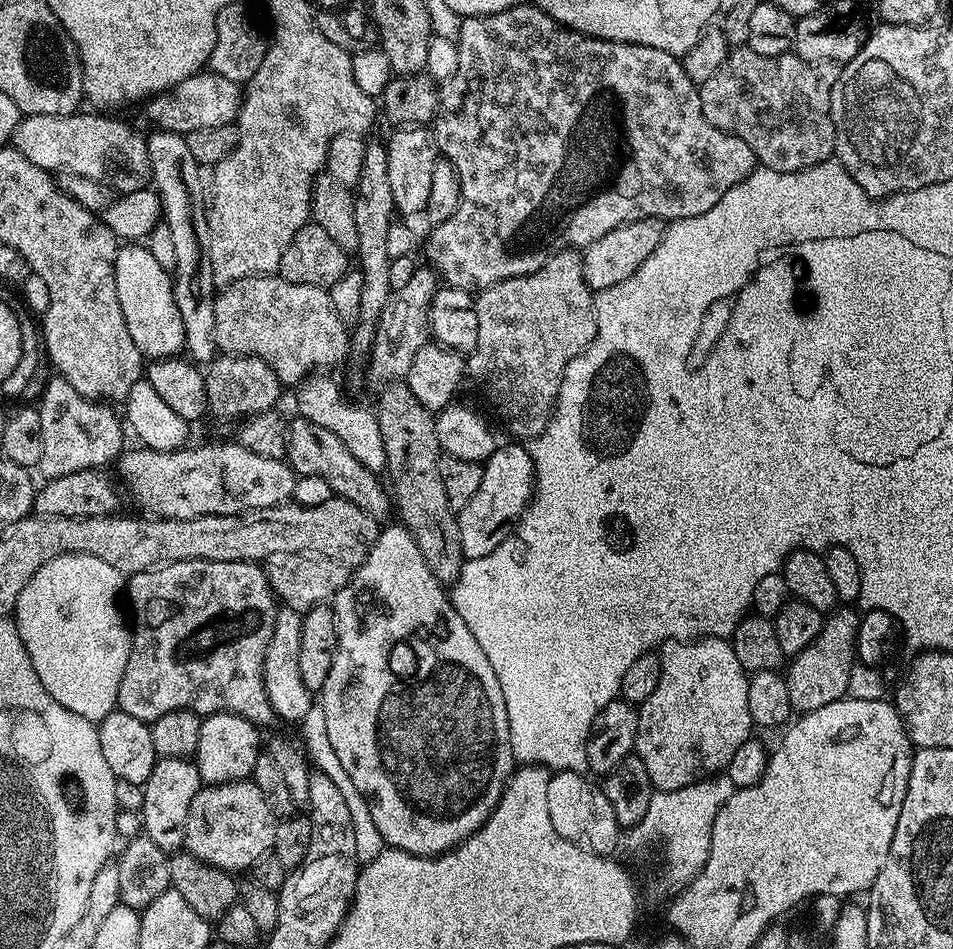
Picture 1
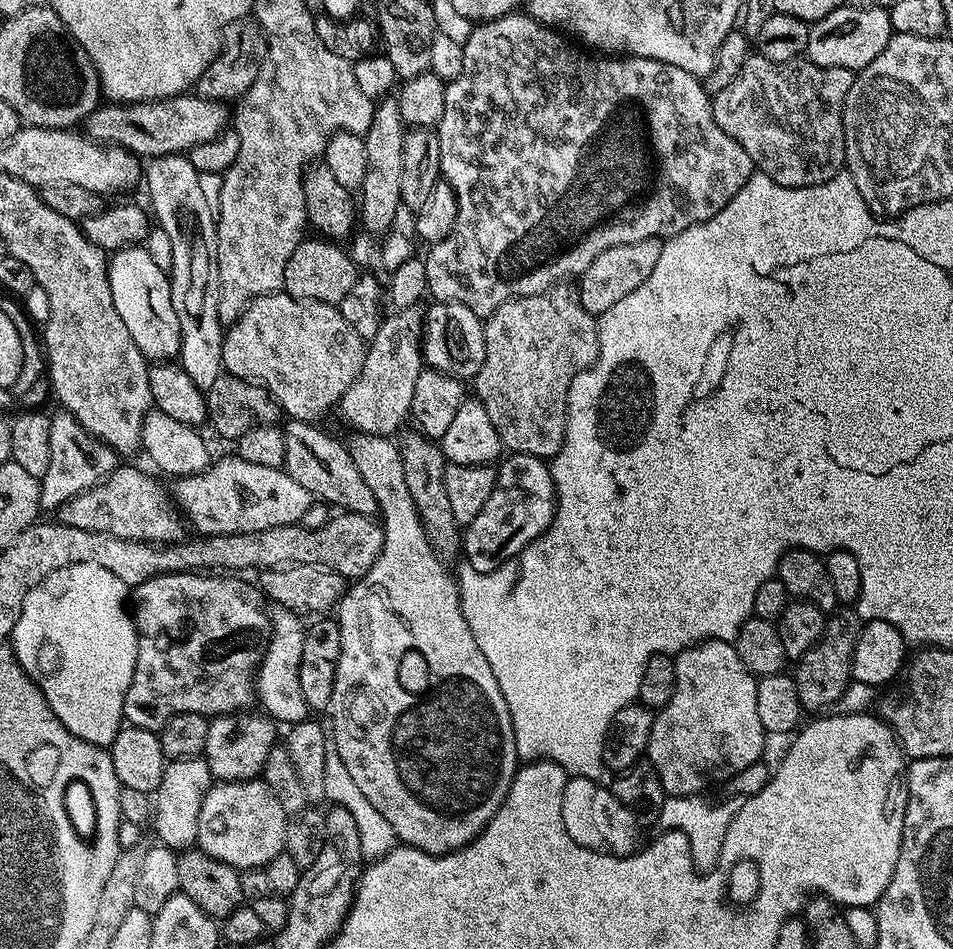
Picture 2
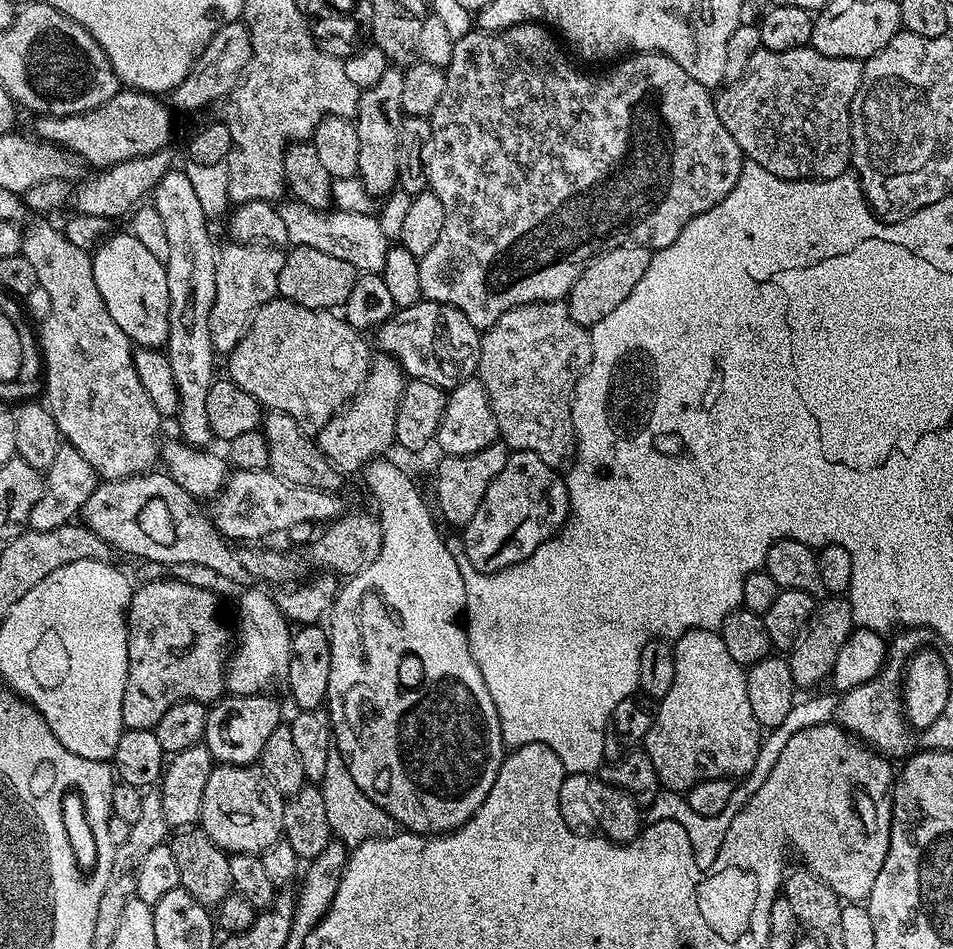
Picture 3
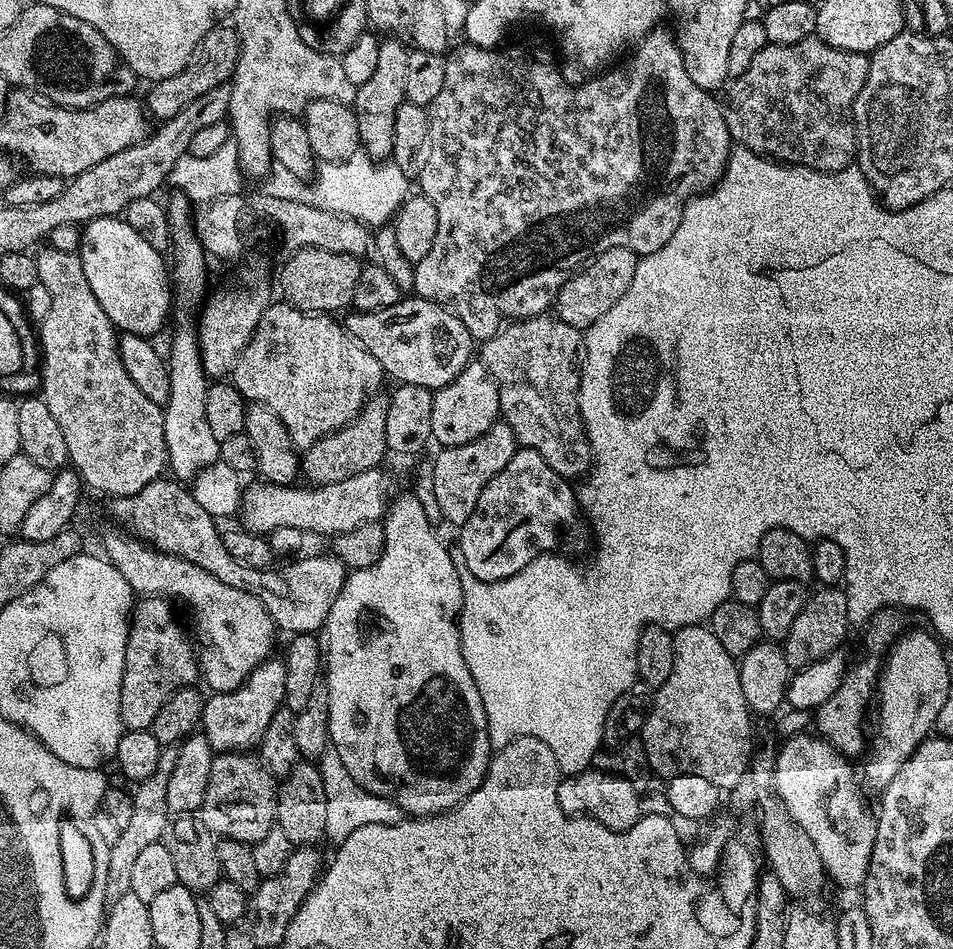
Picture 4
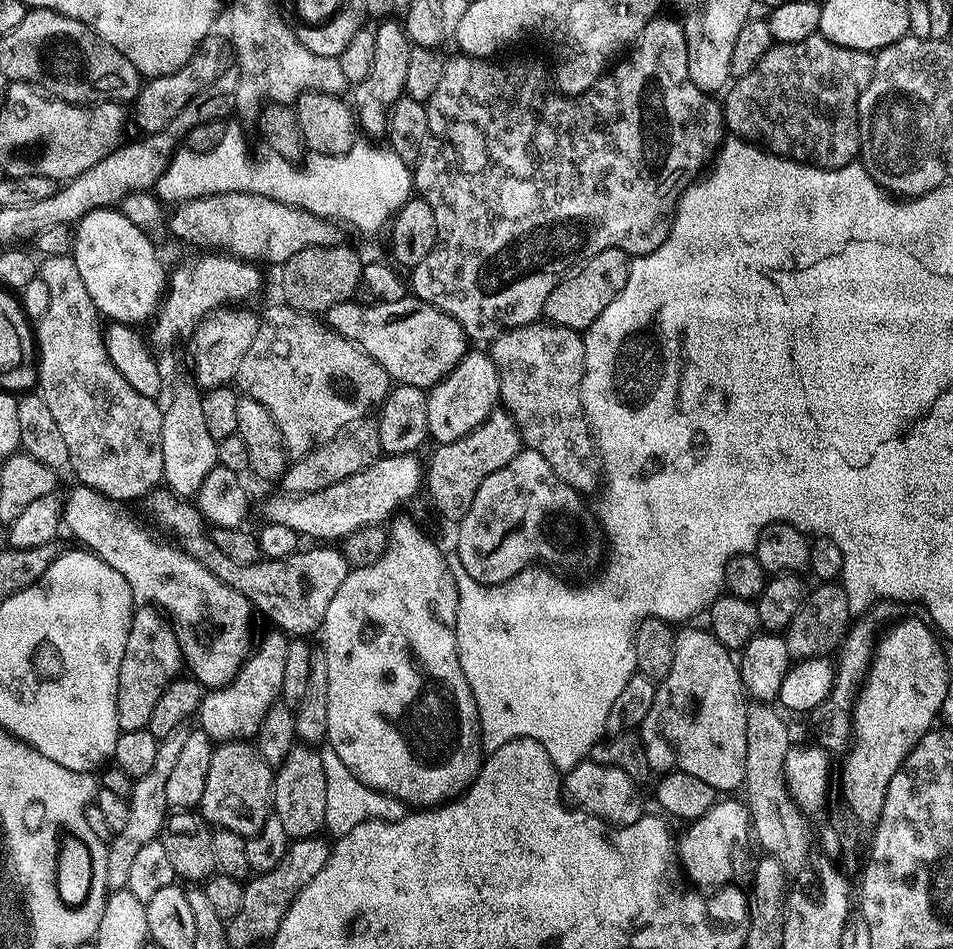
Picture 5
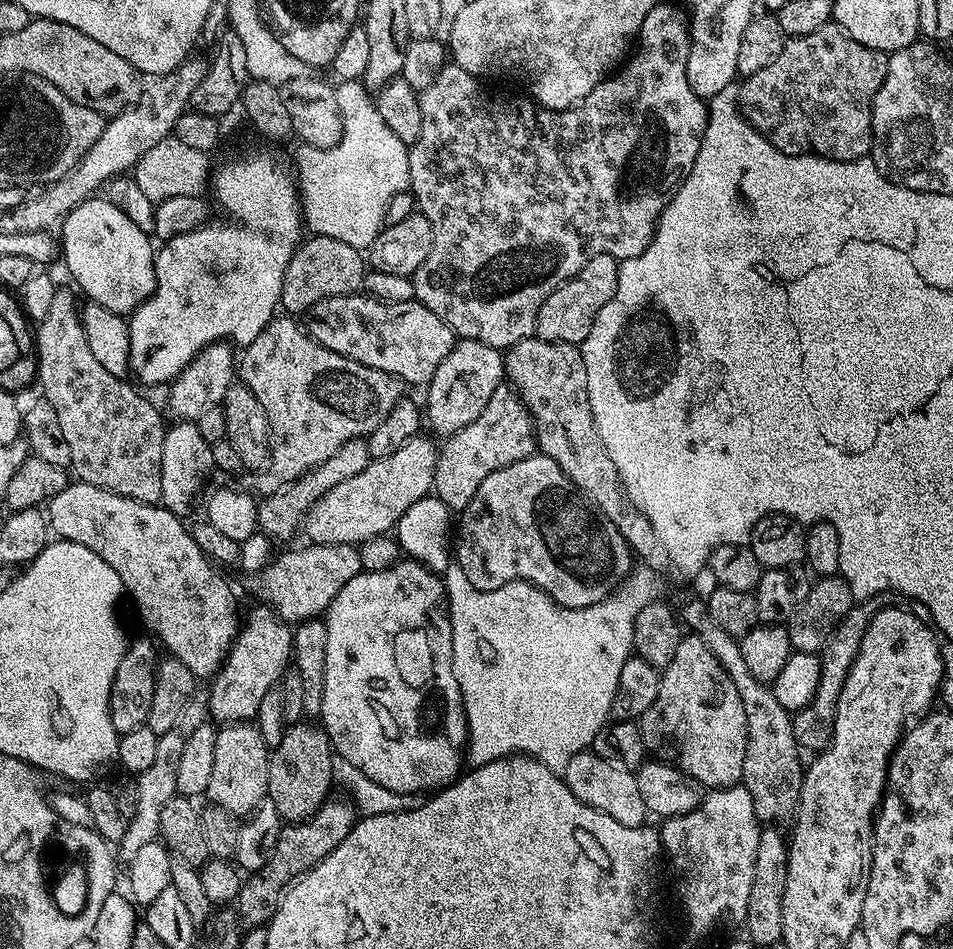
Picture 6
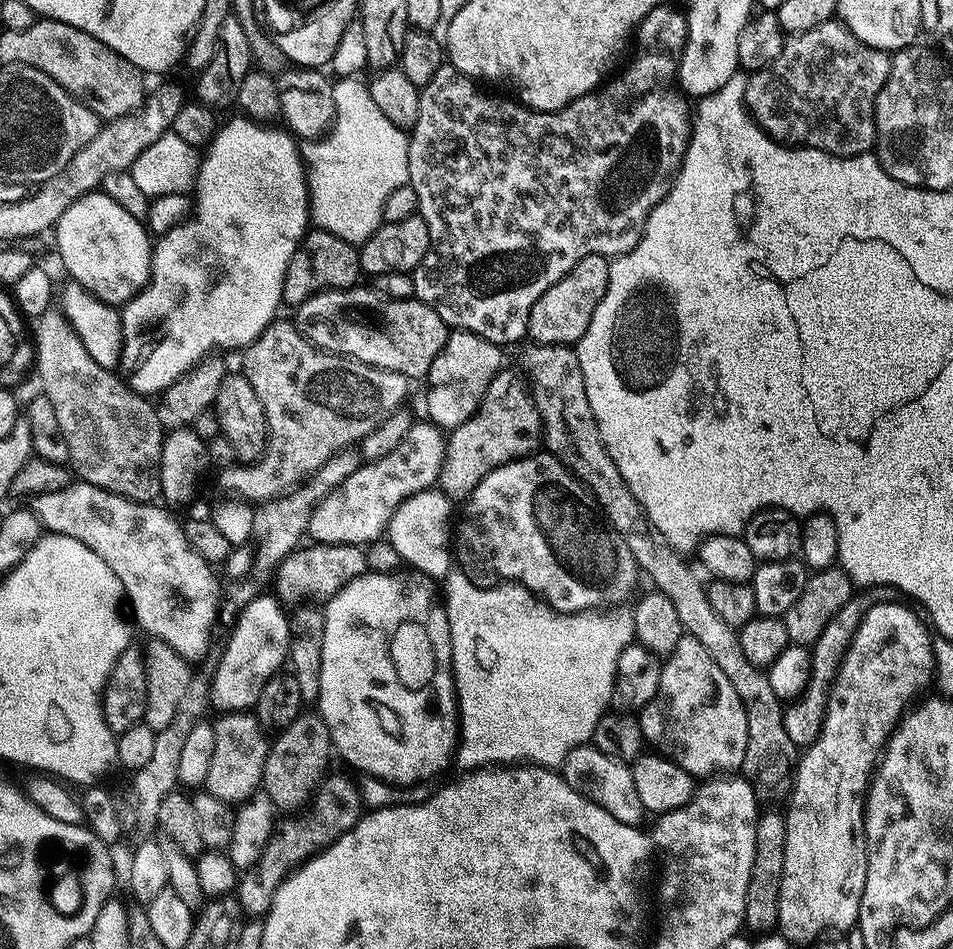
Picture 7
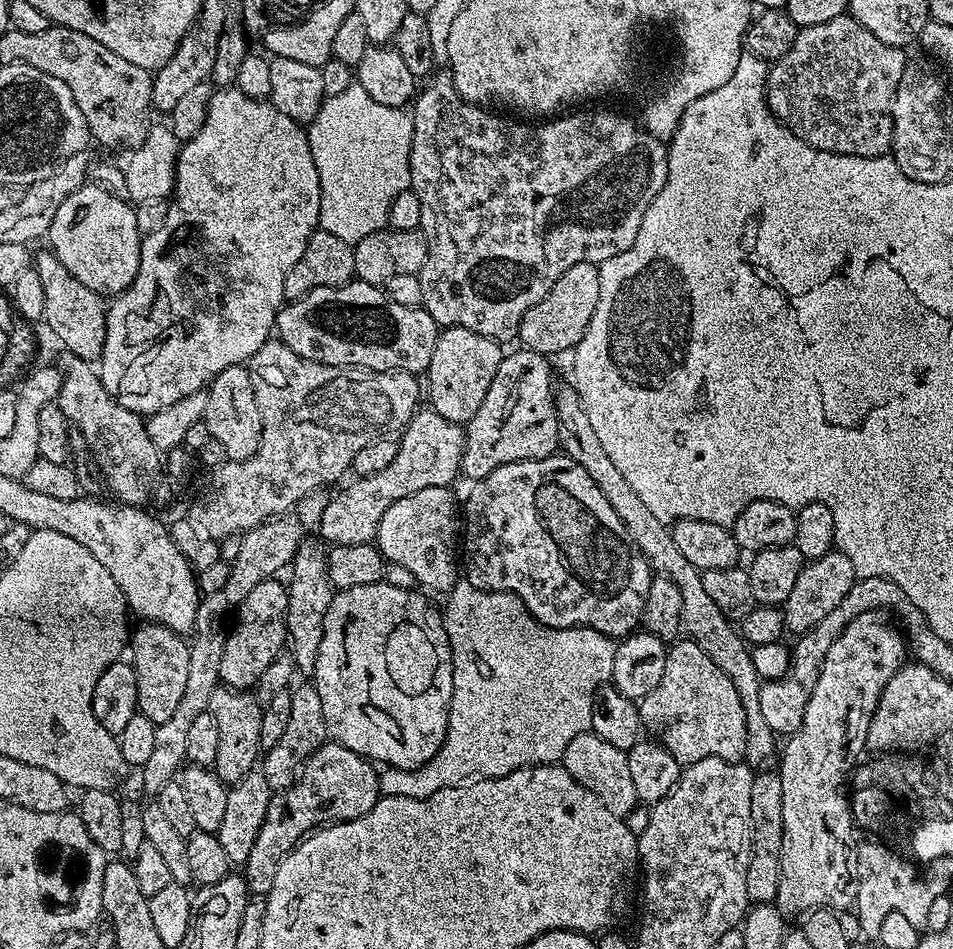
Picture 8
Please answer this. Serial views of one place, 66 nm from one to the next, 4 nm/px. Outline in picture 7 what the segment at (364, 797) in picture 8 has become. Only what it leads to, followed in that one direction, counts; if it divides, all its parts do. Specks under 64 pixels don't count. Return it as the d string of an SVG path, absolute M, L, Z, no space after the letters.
M340 772L334 773L333 776L325 775L316 785L312 799L303 811L296 815L285 815L288 817L279 821L278 830L273 831L266 842L258 862L239 873L234 895L245 913L252 918L263 917L274 902L274 894L278 886L282 886L284 879L291 872L295 872L305 860L316 855L321 848L328 847L342 834L349 832L365 812L364 795L357 781L355 784L350 777L343 776Z

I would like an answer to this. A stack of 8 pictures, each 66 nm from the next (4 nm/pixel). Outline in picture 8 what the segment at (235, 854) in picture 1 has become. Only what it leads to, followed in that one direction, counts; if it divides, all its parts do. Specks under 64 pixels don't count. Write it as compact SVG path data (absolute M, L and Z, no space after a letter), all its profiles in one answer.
M221 686L214 690L214 694L210 694L207 711L214 714L218 722L218 758L214 773L223 784L234 785L249 776L261 759L263 707L251 691Z

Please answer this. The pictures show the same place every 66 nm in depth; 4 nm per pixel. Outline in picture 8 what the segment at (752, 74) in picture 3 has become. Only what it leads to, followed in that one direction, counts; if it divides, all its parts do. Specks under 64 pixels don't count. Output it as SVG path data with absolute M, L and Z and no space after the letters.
M845 14L838 18L830 18L830 22L822 22L818 26L801 28L796 33L793 45L780 58L774 61L768 70L768 80L764 83L764 95L766 97L766 106L776 115L780 123L785 124L799 140L806 142L814 150L823 152L833 152L839 156L865 156L874 158L875 156L887 156L892 151L892 103L894 94L898 90L898 82L902 82L904 65L906 63L906 54L904 48L895 48L870 34L866 26L862 26L855 20L851 14Z

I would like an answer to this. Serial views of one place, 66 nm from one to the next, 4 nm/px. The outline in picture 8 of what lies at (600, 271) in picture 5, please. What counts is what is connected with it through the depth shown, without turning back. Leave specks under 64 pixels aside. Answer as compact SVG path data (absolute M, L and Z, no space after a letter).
M578 262L578 266L570 266L554 286L542 298L542 302L534 302L520 323L519 343L527 351L540 352L549 358L555 352L571 353L578 342L586 334L590 326L590 318L594 318L594 310L598 310L598 278L600 269L590 262Z

